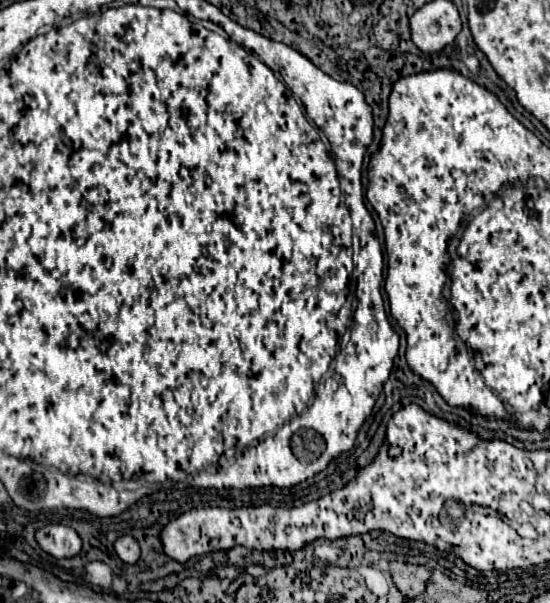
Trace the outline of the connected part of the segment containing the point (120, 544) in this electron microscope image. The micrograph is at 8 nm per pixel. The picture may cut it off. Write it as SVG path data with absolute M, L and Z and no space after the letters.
M123 535L115 541L115 552L126 564L135 564L141 555L139 543L131 535Z

